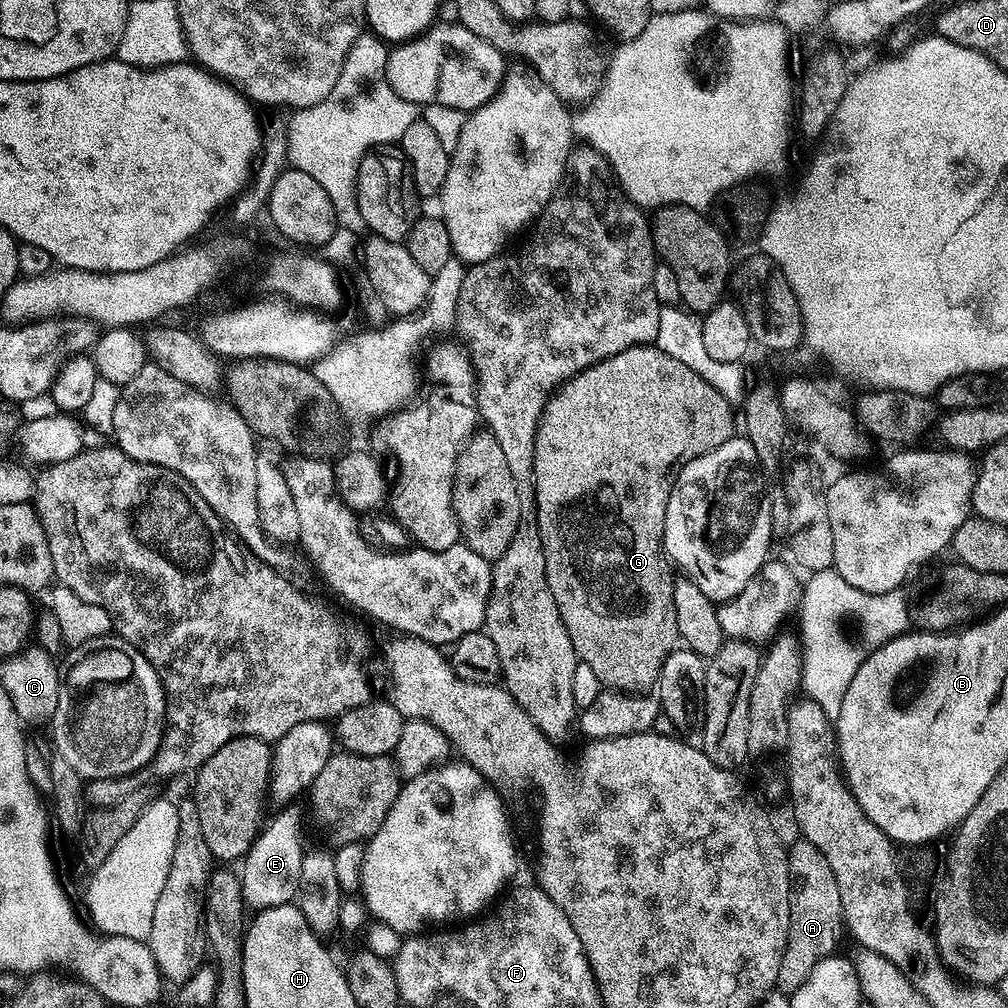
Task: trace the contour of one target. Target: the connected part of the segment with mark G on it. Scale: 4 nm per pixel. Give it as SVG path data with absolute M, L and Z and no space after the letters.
M655 346L627 348L610 358L598 361L584 368L577 376L564 381L544 401L544 412L536 426L534 441L534 458L532 462L532 492L536 495L536 517L534 523L540 535L542 554L546 558L546 578L550 586L550 594L554 594L554 602L558 602L558 614L570 634L570 642L574 646L577 657L590 666L608 690L619 690L629 694L648 690L660 679L660 667L664 659L678 644L678 626L674 618L674 586L676 580L672 572L674 568L664 554L664 519L666 506L670 502L672 488L676 484L678 474L691 460L722 446L727 440L733 439L738 432L738 420L732 417L733 405L718 392L708 381L704 381L698 373L683 365L682 362L662 353Z

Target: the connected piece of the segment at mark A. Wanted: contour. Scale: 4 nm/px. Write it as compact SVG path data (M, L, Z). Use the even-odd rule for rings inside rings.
M796 838L788 853L788 875L792 881L792 901L790 902L790 922L788 923L788 937L786 946L782 950L782 962L778 962L778 978L775 987L781 993L790 994L810 978L810 970L822 962L822 958L833 955L840 944L840 935L845 935L844 915L842 914L842 898L838 894L838 882L834 882L834 870L830 870L830 862L818 846L803 838Z

